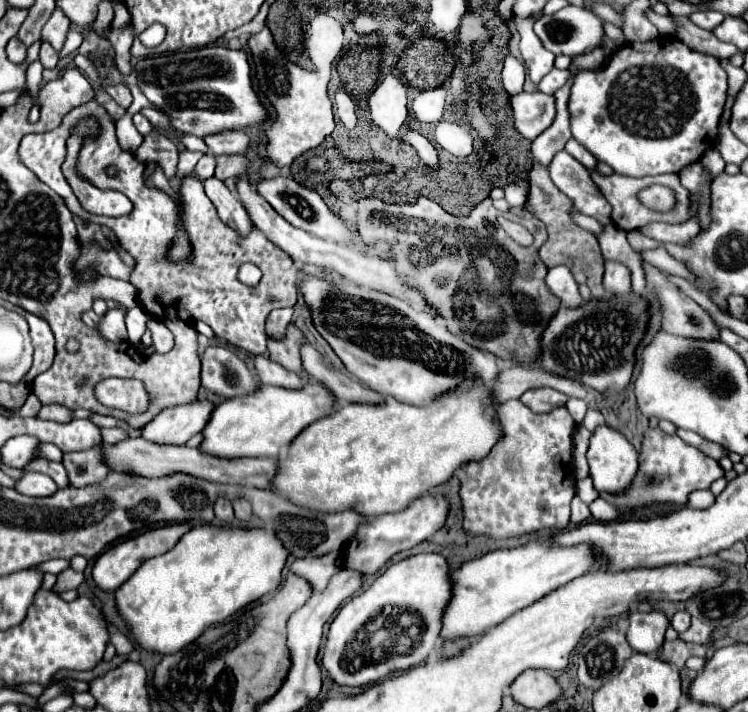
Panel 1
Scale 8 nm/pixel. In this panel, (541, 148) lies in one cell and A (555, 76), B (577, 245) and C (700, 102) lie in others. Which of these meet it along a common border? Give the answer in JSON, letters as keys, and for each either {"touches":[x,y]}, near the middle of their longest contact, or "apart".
{"A":{"touches":[564,84]},"B":{"touches":[540,164]},"C":{"touches":[568,102]}}

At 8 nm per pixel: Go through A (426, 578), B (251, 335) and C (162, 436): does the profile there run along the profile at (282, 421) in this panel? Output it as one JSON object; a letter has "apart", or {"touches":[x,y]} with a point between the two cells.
{"A":"apart","B":"apart","C":{"touches":[209,418]}}

